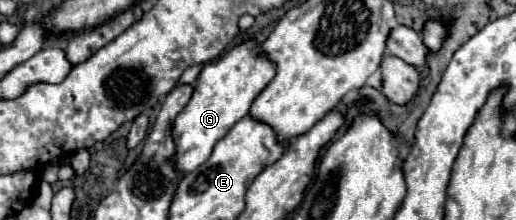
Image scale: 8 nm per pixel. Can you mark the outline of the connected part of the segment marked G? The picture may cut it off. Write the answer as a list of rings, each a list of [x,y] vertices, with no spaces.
[[[251,40],[225,52],[219,62],[207,64],[197,78],[189,104],[173,122],[173,140],[177,150],[171,160],[175,170],[189,174],[201,166],[211,156],[213,146],[231,130],[231,126],[249,114],[251,102],[267,86],[267,82],[271,82],[273,76],[275,66],[271,66],[271,62],[259,54],[259,48]]]

